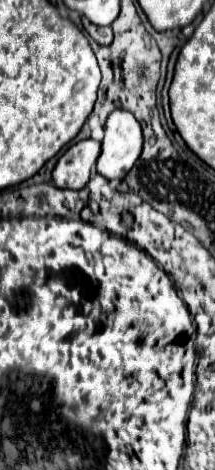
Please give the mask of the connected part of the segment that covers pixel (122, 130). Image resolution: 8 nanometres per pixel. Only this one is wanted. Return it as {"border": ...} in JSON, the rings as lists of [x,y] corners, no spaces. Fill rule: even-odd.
{"border":[[[113,110],[105,122],[97,172],[111,178],[123,178],[137,162],[143,148],[143,132],[137,118],[127,110]]]}

